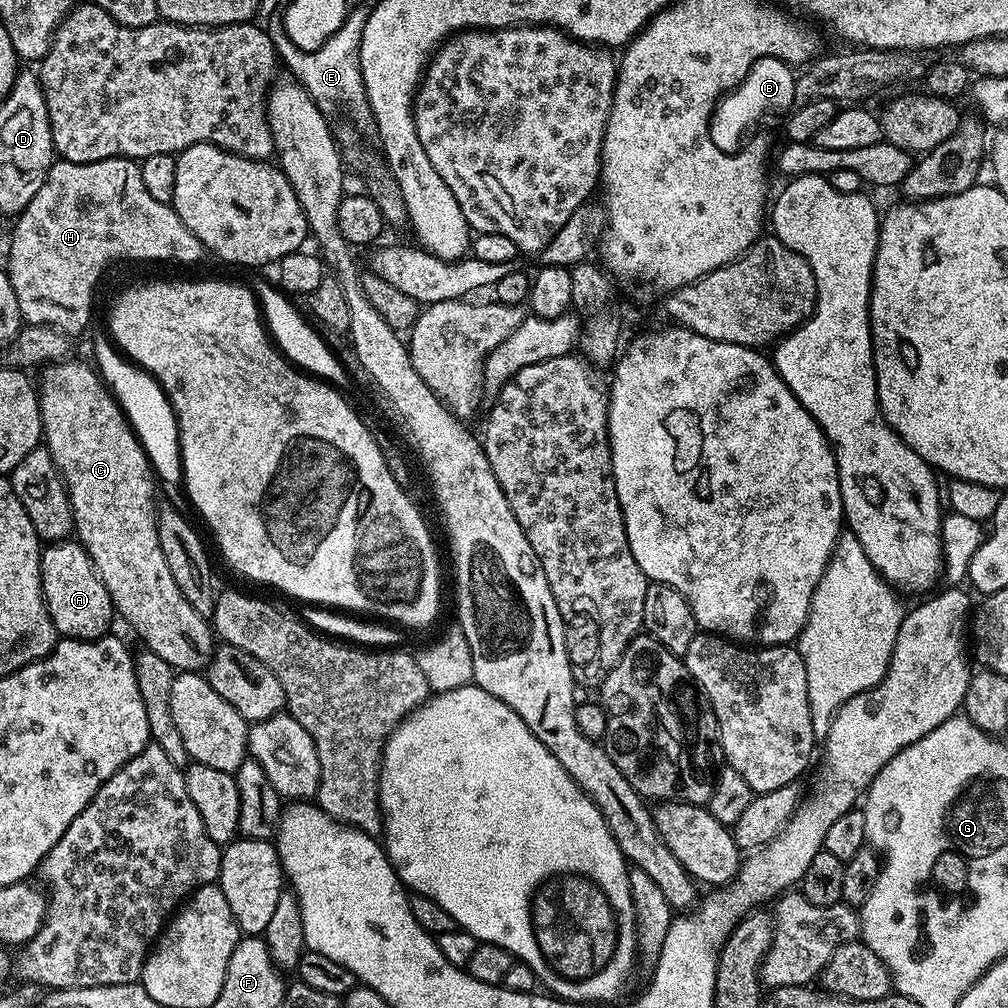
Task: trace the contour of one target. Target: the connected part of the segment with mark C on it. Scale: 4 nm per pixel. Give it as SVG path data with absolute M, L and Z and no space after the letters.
M69 358L47 365L43 369L44 385L38 388L42 444L52 455L56 469L64 480L64 487L68 489L75 539L88 551L96 573L110 594L115 615L119 619L121 616L140 635L144 643L141 645L147 651L158 654L158 658L170 662L174 670L200 672L207 669L212 660L212 654L218 647L217 637L206 617L198 614L198 610L182 598L182 590L178 590L178 582L174 582L174 574L170 574L170 566L158 542L158 480L152 464L107 384L97 369L88 364Z

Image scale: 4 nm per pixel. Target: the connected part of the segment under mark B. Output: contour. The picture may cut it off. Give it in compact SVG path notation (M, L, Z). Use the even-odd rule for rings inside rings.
M773 56L758 58L746 78L731 92L721 96L714 113L714 139L718 150L739 153L740 148L767 120L783 117L797 107L796 77L793 65Z

